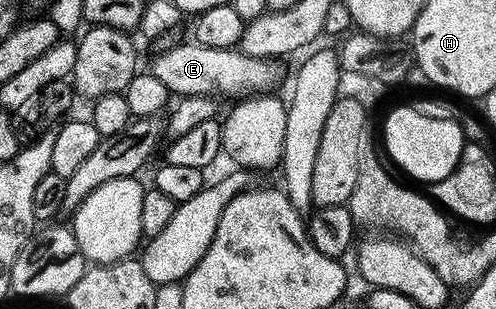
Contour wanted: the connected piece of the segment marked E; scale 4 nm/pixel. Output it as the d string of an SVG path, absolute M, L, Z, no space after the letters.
M197 43L189 44L174 45L171 49L164 50L151 65L148 65L149 72L154 73L156 79L160 79L160 83L164 83L164 87L168 87L172 95L217 95L219 98L245 99L251 95L266 95L277 90L274 88L282 77L282 69L278 66L281 64L277 60L244 55L238 47L221 49L204 47Z

